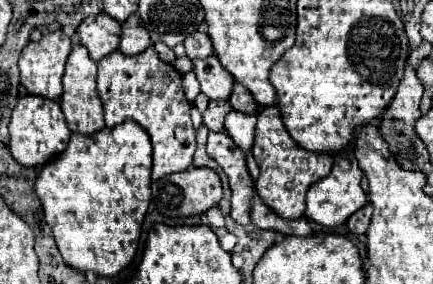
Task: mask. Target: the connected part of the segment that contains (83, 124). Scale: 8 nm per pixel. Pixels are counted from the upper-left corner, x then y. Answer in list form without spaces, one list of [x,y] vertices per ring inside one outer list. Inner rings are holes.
[[[73,45],[67,65],[65,65],[65,75],[63,75],[63,97],[61,97],[61,109],[65,113],[67,125],[73,133],[81,135],[93,135],[105,127],[103,121],[103,105],[97,95],[97,63],[89,57],[87,49],[83,45]]]

